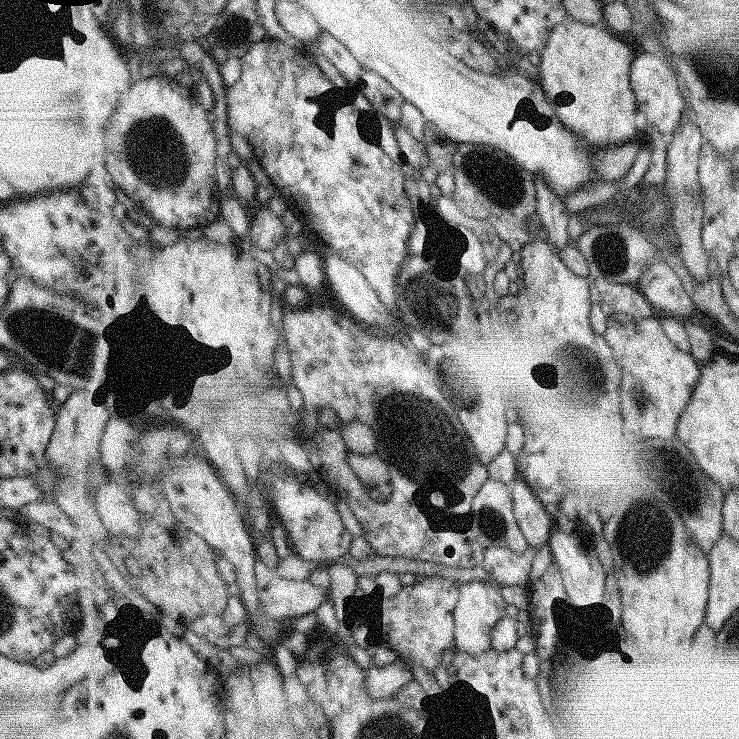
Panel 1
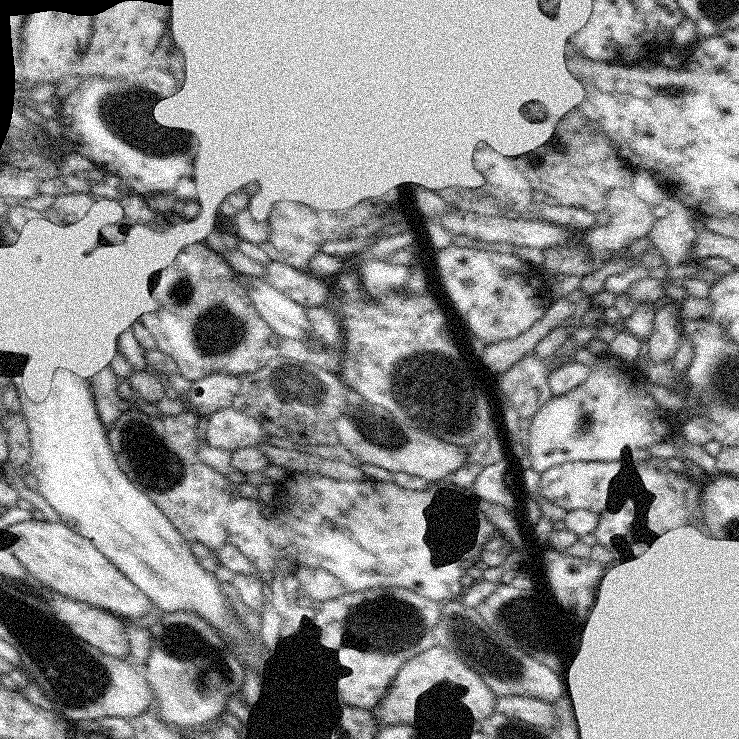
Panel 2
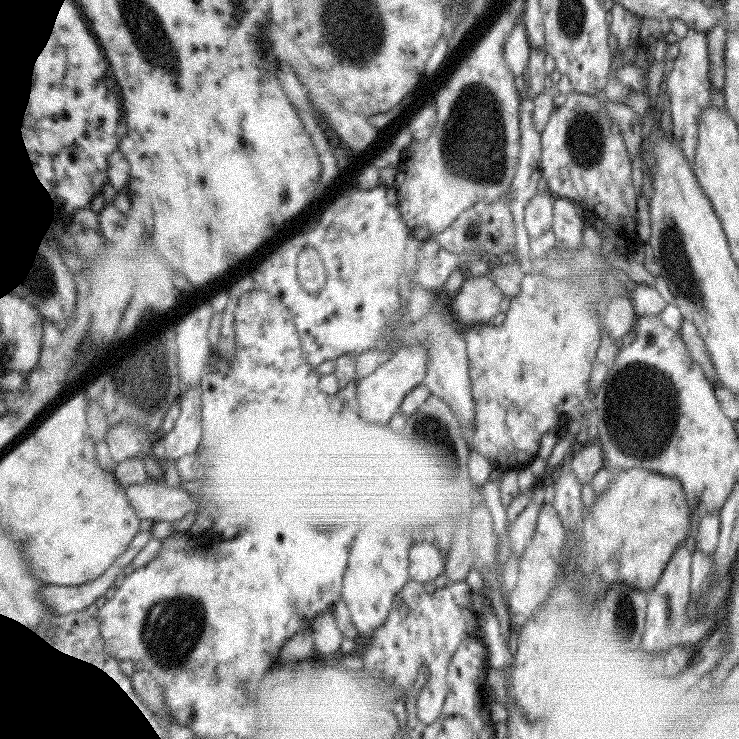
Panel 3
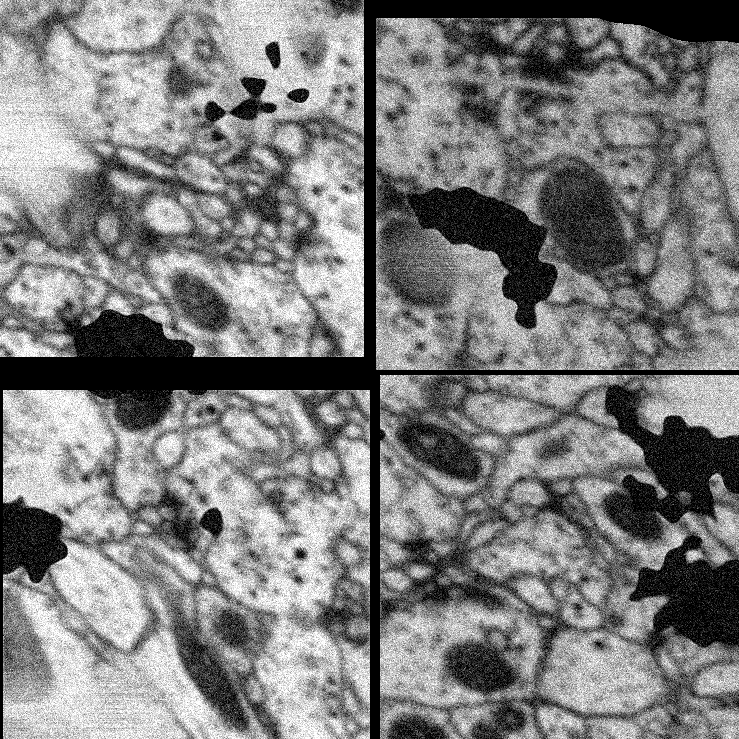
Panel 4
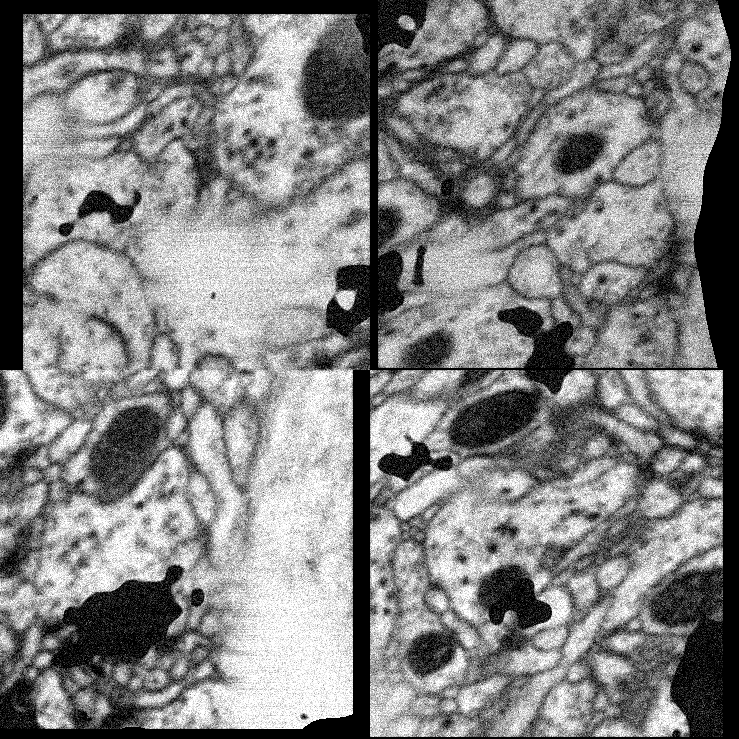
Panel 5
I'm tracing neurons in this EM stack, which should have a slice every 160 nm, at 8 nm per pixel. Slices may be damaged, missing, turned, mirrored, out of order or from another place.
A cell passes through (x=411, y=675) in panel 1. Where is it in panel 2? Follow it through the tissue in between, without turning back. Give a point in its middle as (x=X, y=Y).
(x=662, y=345)

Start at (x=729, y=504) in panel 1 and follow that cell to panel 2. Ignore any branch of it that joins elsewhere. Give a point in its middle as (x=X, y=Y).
(x=540, y=714)

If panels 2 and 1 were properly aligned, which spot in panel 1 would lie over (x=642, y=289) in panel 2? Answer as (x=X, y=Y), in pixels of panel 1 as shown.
(x=311, y=651)

